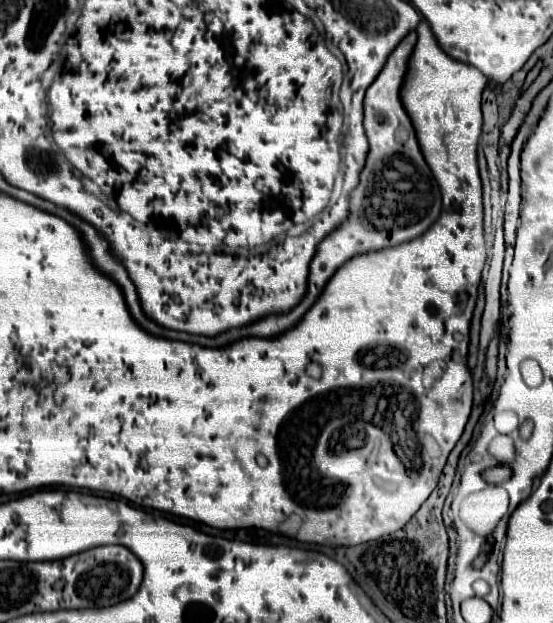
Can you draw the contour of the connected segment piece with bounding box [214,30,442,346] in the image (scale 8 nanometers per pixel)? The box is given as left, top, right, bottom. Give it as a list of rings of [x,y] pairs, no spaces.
[[[410,30],[408,36],[392,50],[384,68],[376,76],[376,80],[368,86],[364,98],[364,130],[368,138],[368,156],[366,164],[360,170],[360,184],[350,192],[350,214],[348,218],[332,230],[316,248],[316,254],[310,262],[308,274],[308,290],[298,306],[294,306],[286,314],[270,314],[264,316],[248,326],[232,328],[222,334],[222,340],[214,340],[216,346],[226,346],[230,342],[248,338],[248,336],[262,336],[272,338],[282,334],[284,330],[298,324],[304,312],[316,302],[322,288],[330,280],[330,276],[346,262],[364,252],[382,250],[388,246],[398,246],[412,238],[424,234],[440,216],[442,198],[440,188],[420,152],[412,122],[402,108],[400,102],[400,86],[404,82],[404,74],[408,68],[408,58],[416,46],[416,32]]]

